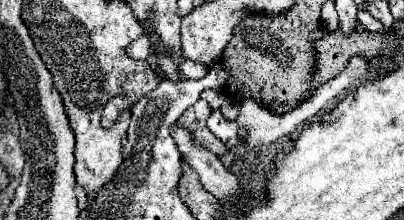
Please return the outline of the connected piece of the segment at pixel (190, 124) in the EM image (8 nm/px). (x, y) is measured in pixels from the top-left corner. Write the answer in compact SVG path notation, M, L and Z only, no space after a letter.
M196 102L196 106L188 108L188 110L178 118L176 124L178 124L180 128L190 130L196 144L208 148L208 150L214 152L216 156L222 156L222 154L226 154L228 150L226 150L226 146L208 130L206 120L208 120L210 114L212 114L212 108L208 106L208 102Z

